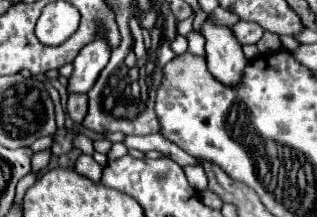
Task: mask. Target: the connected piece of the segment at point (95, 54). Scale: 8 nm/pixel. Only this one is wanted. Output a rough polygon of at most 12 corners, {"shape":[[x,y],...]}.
{"shape":[[102,34],[74,58],[68,94],[86,94],[106,66]]}

